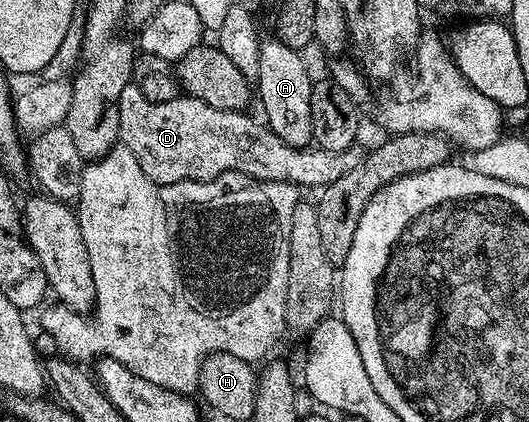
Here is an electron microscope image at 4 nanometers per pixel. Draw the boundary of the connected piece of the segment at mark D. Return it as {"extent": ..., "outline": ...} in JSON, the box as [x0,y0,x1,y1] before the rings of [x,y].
{"extent":[119,83,361,190],"outline":[[[130,83],[125,86],[125,90],[121,90],[119,138],[122,147],[131,151],[143,173],[154,184],[181,184],[184,180],[216,180],[226,172],[240,172],[258,180],[276,180],[293,184],[303,190],[322,190],[327,185],[337,182],[337,178],[345,178],[349,170],[359,165],[361,152],[358,152],[358,147],[352,146],[343,152],[325,150],[318,146],[294,148],[283,144],[281,138],[277,138],[277,134],[273,134],[266,123],[259,121],[258,124],[253,117],[247,115],[246,111],[217,110],[217,106],[209,106],[186,94],[180,94],[173,101],[158,104],[151,102],[135,84]]]}

